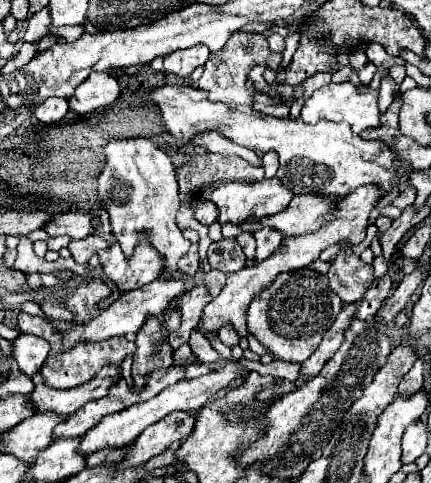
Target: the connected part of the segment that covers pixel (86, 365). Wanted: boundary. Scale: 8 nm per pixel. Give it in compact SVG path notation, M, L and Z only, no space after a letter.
M18 316L18 326L22 332L36 334L36 336L50 342L52 350L50 350L48 360L42 368L42 376L48 386L60 388L60 390L68 390L72 386L84 384L84 382L92 380L104 366L108 366L108 364L120 366L126 356L132 356L136 352L136 344L128 342L126 338L110 338L110 342L96 342L96 344L84 342L84 344L74 346L72 350L62 350L62 336L50 326L50 322L46 322L44 318L38 318L38 316Z

